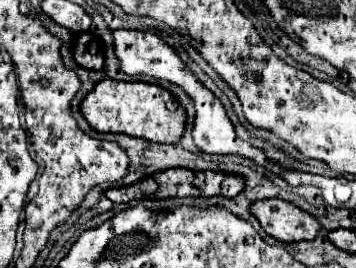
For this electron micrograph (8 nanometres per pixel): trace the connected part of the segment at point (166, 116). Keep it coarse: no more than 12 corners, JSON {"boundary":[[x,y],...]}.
{"boundary":[[104,77],[80,113],[98,133],[178,143],[186,113],[152,83]]}

